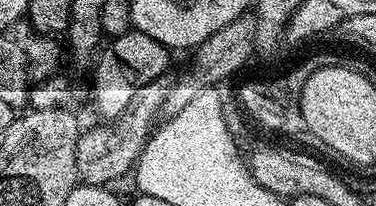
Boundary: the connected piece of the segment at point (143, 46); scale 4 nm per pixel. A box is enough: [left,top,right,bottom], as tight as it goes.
[92,30,169,121]

